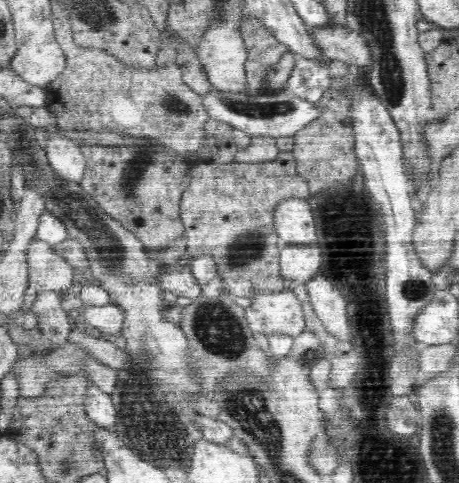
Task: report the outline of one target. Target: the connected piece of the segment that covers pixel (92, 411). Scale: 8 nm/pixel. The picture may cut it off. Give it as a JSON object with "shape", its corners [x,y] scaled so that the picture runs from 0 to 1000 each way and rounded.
{"shape":[[[205,793],[192,797],[187,805],[183,845],[200,878],[248,892],[255,870],[253,845],[246,841],[242,820]]]}

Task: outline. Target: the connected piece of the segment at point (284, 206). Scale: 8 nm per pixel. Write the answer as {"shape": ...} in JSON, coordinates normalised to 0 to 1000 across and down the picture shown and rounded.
{"shape":[[[654,408],[614,412],[595,435],[606,505],[675,505],[695,499],[678,427]]]}

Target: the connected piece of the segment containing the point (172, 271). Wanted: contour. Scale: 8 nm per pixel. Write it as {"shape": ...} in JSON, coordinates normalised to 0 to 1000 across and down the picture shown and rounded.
{"shape":[[[370,547],[349,580],[355,602],[370,602],[388,615],[405,615],[418,621],[440,617],[438,592],[416,563],[414,551],[397,555],[392,547]]]}

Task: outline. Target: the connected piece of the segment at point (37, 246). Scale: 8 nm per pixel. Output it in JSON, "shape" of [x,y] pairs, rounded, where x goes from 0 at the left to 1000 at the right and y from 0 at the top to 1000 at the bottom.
{"shape":[[[78,493],[63,503],[59,513],[63,551],[61,600],[57,617],[52,617],[50,642],[65,642],[72,627],[81,621],[83,609],[94,602],[144,605],[155,600],[159,590],[159,553],[148,547],[131,524],[118,520],[109,505],[102,505],[92,495]]]}

